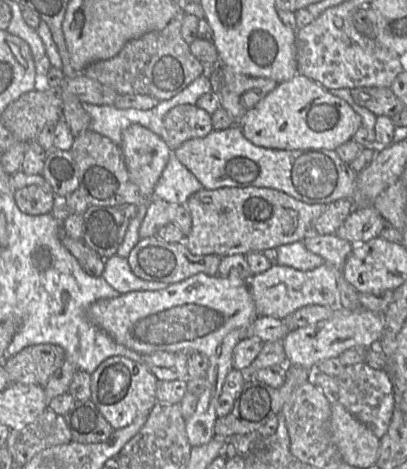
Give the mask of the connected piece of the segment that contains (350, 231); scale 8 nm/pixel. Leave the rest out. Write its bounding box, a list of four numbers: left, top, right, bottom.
[335,207,386,245]

